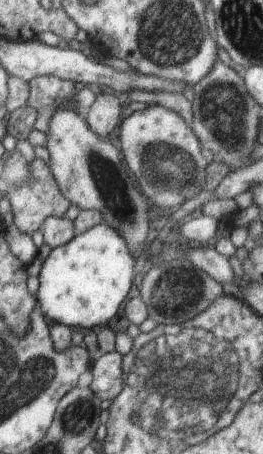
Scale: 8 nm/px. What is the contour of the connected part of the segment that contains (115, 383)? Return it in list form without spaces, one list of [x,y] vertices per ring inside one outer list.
[[[113,351],[103,354],[99,360],[91,364],[93,380],[89,387],[102,401],[112,401],[121,394],[124,387],[123,357],[117,351]]]

